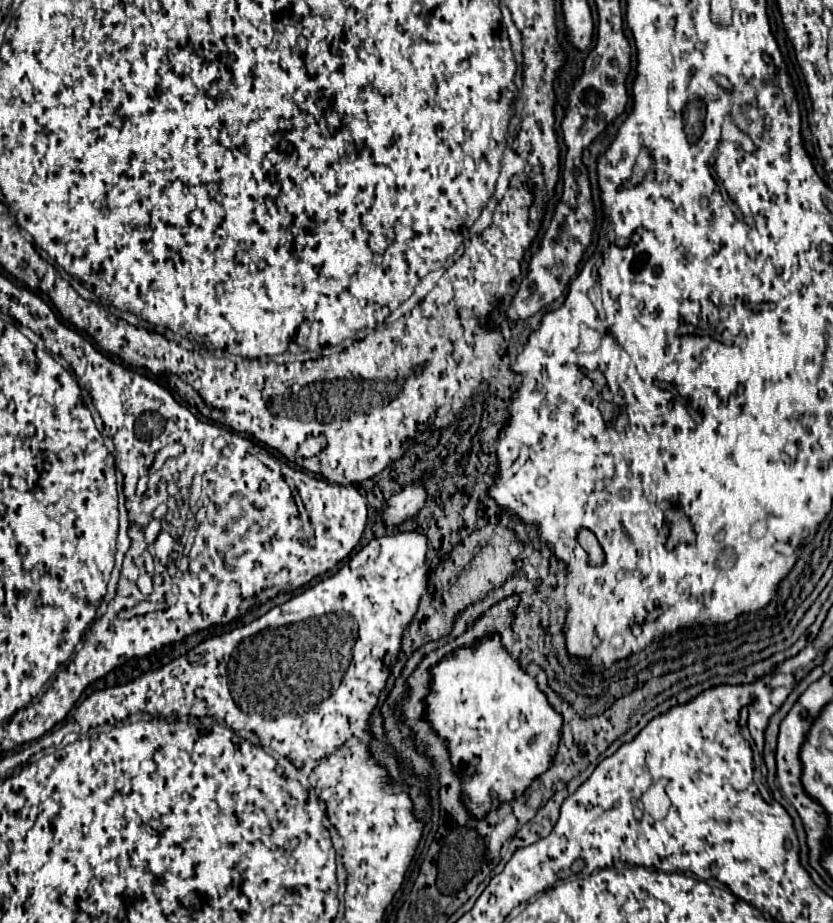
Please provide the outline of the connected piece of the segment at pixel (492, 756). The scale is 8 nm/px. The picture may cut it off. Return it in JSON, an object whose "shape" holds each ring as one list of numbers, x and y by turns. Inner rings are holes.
{"shape":[[500,638,482,640,474,648,464,648,450,654,444,662,434,668,432,690,426,698,428,720,434,730,450,742,452,766,464,786,464,800,476,818,484,818,490,812,488,800,498,798,500,802,512,800,542,772,550,768,550,758,558,746,558,726,562,726,560,714,552,710,546,696,538,690,536,678,526,674,518,662,502,648]]}

